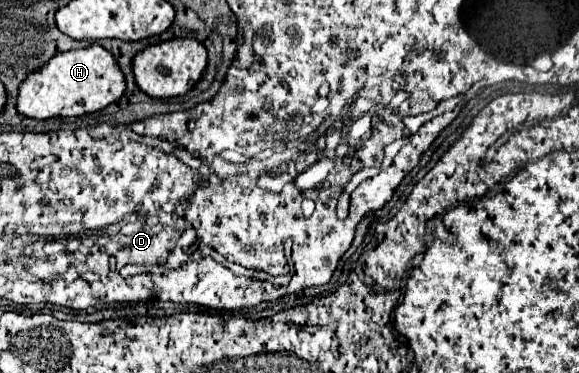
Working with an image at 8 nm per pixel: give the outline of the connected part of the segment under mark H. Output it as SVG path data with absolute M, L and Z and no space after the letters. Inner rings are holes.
M90 45L86 49L72 49L54 55L44 67L28 73L26 79L20 83L16 109L20 115L30 119L78 117L104 109L106 105L118 101L124 89L124 75L114 57L104 47Z

